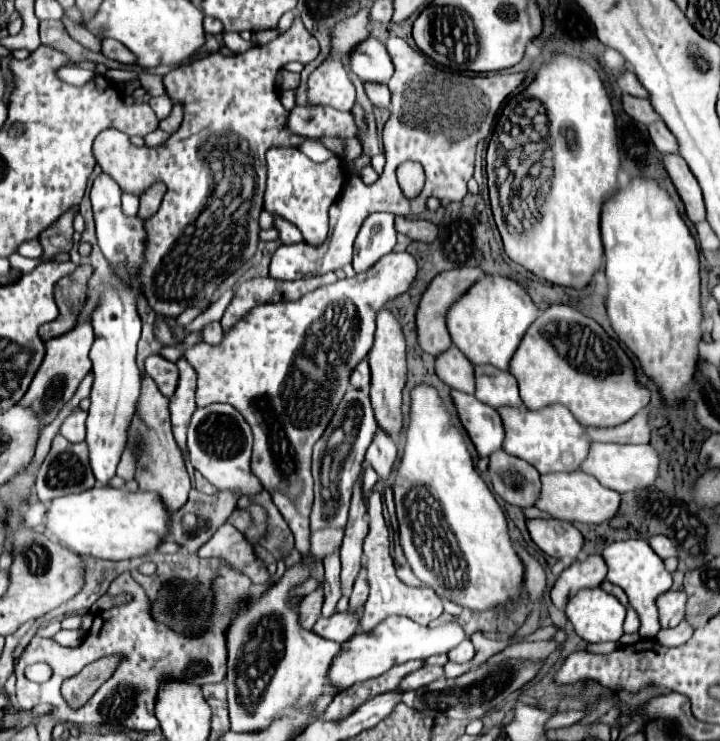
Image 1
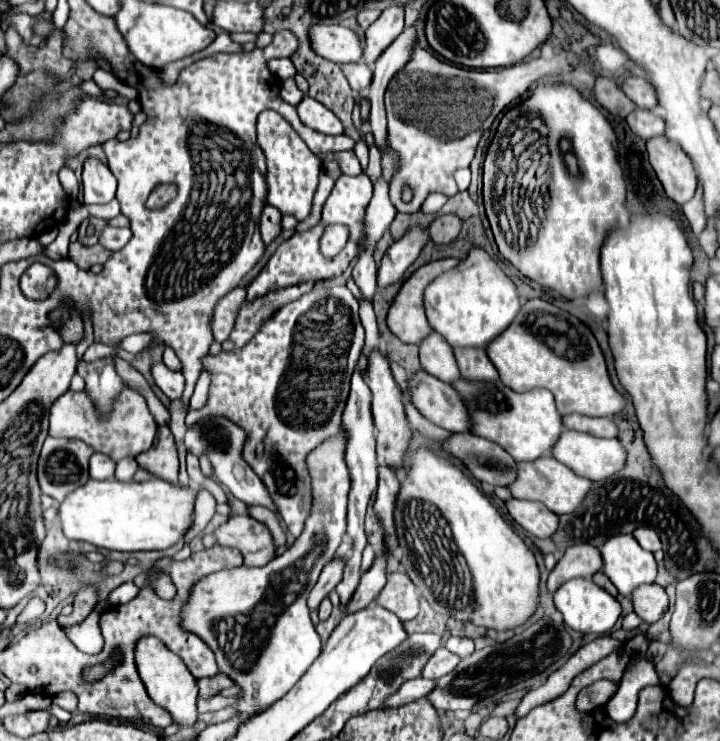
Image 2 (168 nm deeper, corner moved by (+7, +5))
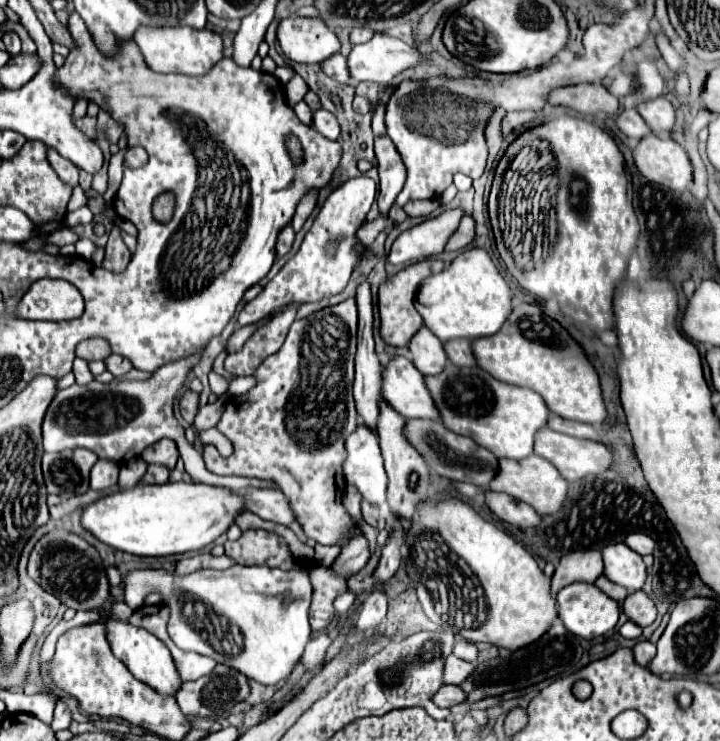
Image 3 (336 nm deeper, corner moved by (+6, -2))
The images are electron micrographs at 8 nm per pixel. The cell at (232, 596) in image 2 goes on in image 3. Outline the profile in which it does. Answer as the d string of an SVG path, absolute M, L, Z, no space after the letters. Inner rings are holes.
M233 565L223 571L201 569L193 575L175 575L167 569L135 569L129 571L123 579L125 603L131 609L137 609L137 595L159 593L161 603L169 607L169 637L183 651L195 651L207 655L221 665L229 665L251 681L261 681L263 685L277 685L281 679L289 677L295 665L301 661L303 649L311 639L311 627L307 611L311 605L313 587L305 571L281 571L271 567L243 567Z

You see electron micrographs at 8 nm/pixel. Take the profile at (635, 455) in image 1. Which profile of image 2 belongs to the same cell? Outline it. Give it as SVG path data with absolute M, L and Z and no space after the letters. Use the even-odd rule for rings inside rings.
M564 430L552 456L576 474L590 480L606 480L624 468L626 452L619 438L598 438L586 432Z

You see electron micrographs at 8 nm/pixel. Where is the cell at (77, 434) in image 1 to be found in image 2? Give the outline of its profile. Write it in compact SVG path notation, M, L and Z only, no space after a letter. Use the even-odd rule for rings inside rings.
M126 388L120 394L120 398L114 404L114 412L112 416L108 416L108 420L96 418L94 406L88 400L86 392L68 390L50 408L50 434L60 438L80 438L96 452L108 454L114 462L120 462L120 458L128 458L128 456L136 458L140 452L152 446L156 434L156 422L146 406L146 400L130 388Z

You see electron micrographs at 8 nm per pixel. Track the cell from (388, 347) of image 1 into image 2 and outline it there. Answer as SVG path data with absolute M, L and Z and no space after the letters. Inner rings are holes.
M368 350L368 368L366 368L366 384L372 392L372 418L374 418L374 432L376 432L376 452L380 460L392 468L402 466L402 456L408 448L410 440L410 426L406 422L402 392L394 382L390 360L382 350Z

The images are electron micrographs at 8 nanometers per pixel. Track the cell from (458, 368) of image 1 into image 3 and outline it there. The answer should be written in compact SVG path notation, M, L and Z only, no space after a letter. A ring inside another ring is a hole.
M425 325L409 341L409 353L411 353L413 365L423 375L437 375L443 371L443 367L447 363L443 343Z

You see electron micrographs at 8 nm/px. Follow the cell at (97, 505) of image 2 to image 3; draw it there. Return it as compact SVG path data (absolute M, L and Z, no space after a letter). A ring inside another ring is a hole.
M167 481L163 485L135 485L101 497L83 511L81 523L99 541L115 549L133 555L161 557L203 549L223 535L243 511L245 499L225 487Z

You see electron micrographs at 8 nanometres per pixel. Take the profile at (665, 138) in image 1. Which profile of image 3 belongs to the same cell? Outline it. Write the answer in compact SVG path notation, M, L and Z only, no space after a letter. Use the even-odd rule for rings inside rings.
M623 109L615 121L617 121L619 131L631 139L643 139L645 135L651 133L647 123L643 121L643 117L635 109Z

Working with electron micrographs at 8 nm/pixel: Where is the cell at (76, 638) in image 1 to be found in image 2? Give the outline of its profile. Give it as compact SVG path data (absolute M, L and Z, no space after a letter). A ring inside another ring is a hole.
M98 602L96 608L90 612L90 616L86 620L82 620L80 624L68 626L64 628L64 634L68 638L72 638L72 642L78 646L78 649L87 654L98 654L104 646L104 640L98 628L98 618L100 614L106 610L106 602Z

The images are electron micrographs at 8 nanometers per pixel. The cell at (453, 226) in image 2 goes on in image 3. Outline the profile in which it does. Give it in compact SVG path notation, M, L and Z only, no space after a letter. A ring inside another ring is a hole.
M465 215L461 219L459 229L451 235L451 239L449 239L449 243L447 243L445 249L447 251L459 251L459 249L467 247L473 239L475 239L475 221L473 221L471 215Z

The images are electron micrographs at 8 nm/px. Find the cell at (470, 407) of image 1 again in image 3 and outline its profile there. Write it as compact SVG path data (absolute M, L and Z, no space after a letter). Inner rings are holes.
M403 355L391 357L383 367L381 395L405 419L441 419L423 383L423 375Z

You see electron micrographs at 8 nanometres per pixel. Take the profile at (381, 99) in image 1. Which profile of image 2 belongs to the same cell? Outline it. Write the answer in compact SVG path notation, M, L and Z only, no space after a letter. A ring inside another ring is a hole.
M364 62L362 64L344 64L342 70L354 92L364 92L372 84L372 70Z

